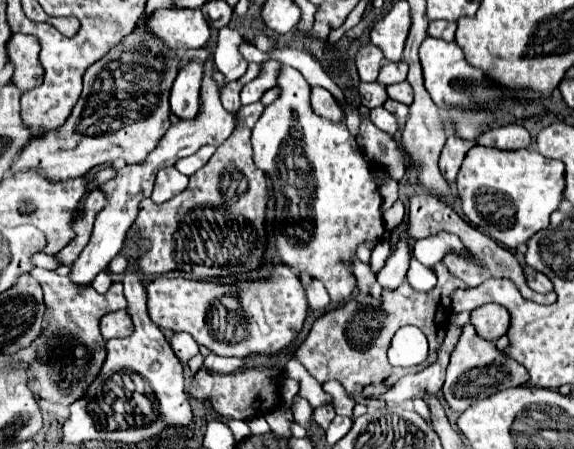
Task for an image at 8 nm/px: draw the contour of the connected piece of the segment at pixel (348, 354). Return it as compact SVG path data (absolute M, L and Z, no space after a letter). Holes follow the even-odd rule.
M443 263L433 265L431 269L437 275L437 285L427 293L419 293L407 281L403 281L395 291L383 289L381 297L357 293L357 297L349 299L341 307L323 313L321 317L315 319L311 333L297 349L295 359L299 359L319 383L337 379L343 383L347 393L353 393L363 399L385 393L387 389L391 389L391 385L395 385L397 377L425 369L427 365L431 365L431 361L435 361L439 343L443 341L449 315L451 315L451 293L457 289L469 289L469 285L453 277ZM443 301L445 301L445 317L441 319ZM439 321L441 321L441 331L439 331ZM403 325L419 327L429 339L429 357L421 365L411 369L403 369L403 367L397 369L387 361L389 343L397 333L397 329L401 329Z

